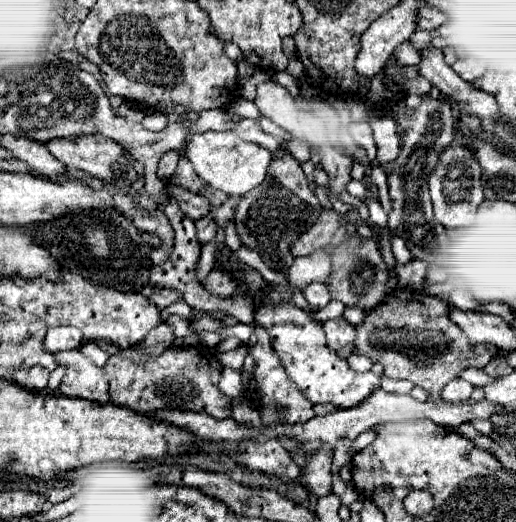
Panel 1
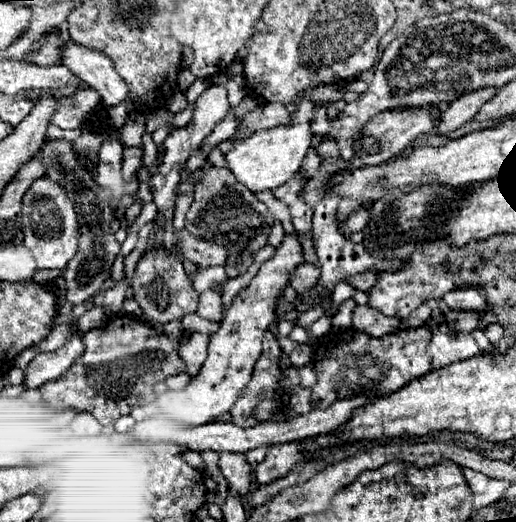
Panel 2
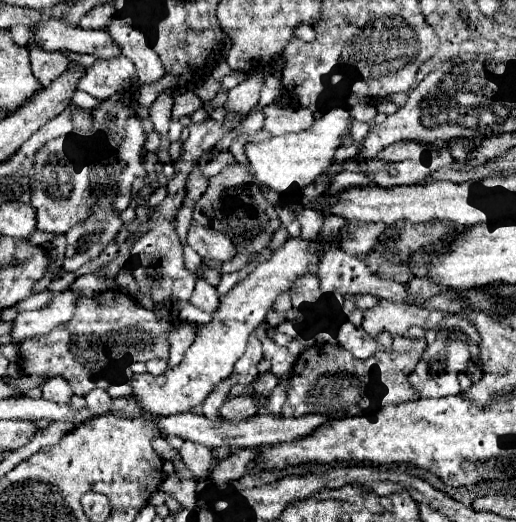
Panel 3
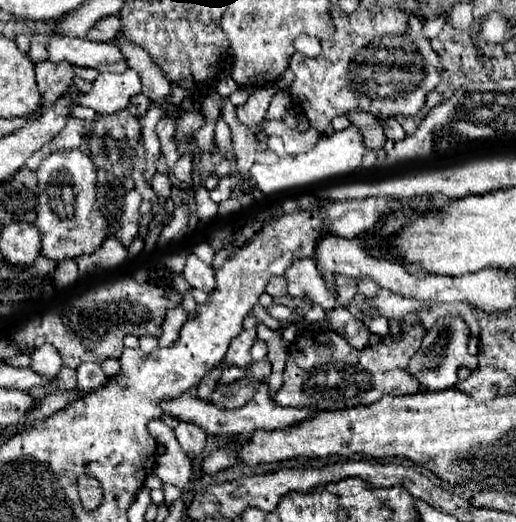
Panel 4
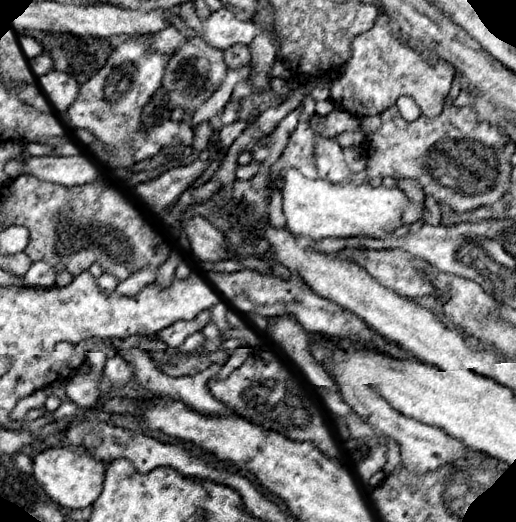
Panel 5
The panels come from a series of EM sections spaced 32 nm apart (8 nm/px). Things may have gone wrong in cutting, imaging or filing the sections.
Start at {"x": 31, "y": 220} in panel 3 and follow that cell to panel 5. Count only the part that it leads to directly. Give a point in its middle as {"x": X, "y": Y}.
{"x": 57, "y": 92}

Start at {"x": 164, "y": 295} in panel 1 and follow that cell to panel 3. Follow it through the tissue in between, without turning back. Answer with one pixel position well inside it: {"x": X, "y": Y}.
{"x": 364, "y": 302}

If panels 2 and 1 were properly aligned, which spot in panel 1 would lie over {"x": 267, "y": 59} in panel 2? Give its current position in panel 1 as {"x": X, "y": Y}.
{"x": 210, "y": 64}

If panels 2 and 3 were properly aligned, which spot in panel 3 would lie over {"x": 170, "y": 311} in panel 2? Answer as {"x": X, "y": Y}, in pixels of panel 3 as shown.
{"x": 162, "y": 294}

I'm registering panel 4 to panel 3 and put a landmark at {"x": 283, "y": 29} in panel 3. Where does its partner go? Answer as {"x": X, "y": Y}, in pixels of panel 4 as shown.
{"x": 287, "y": 41}

